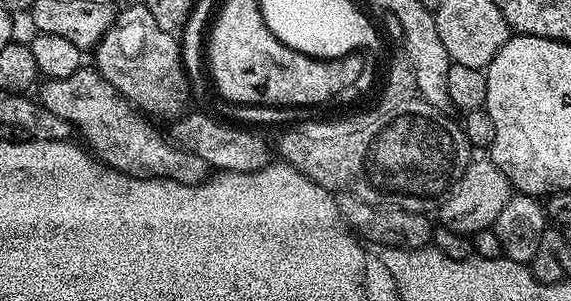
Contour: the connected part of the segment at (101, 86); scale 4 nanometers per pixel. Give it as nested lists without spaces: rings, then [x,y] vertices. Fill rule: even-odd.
[[[84,68],[73,72],[73,76],[48,78],[38,90],[38,101],[49,108],[49,112],[61,116],[68,127],[75,129],[76,126],[84,138],[82,141],[90,147],[94,157],[108,168],[131,174],[135,178],[153,178],[170,175],[172,166],[179,170],[173,177],[176,183],[194,186],[204,181],[203,173],[208,173],[209,167],[201,160],[201,156],[177,148],[174,141],[166,142],[162,132],[150,126],[147,123],[150,121],[121,92],[117,92],[117,88],[113,88],[113,84],[109,84],[107,77],[100,74],[98,69]]]

